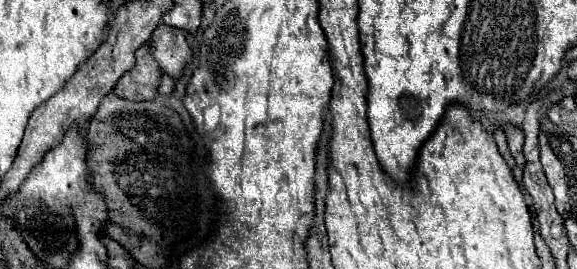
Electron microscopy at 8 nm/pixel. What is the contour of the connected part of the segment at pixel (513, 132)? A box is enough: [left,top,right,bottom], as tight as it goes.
[506,127,526,169]

